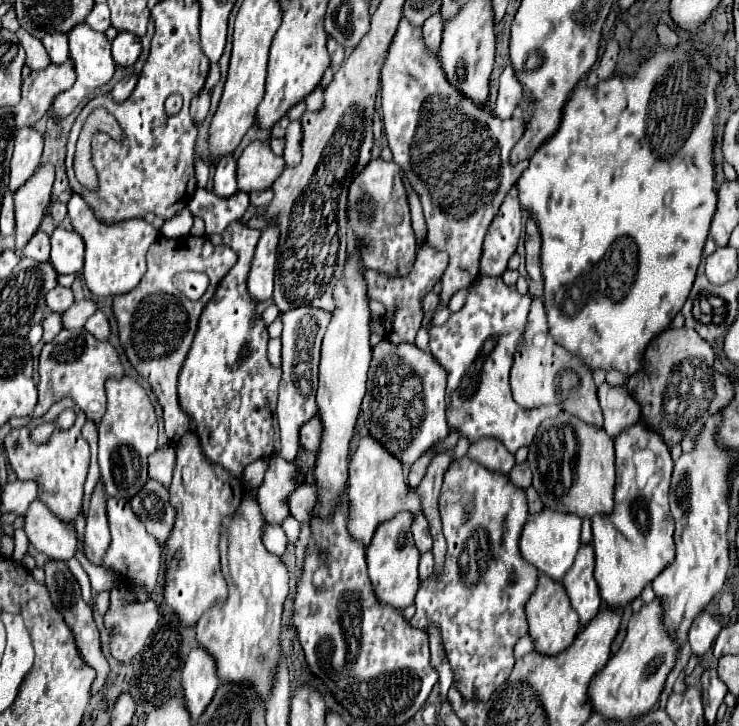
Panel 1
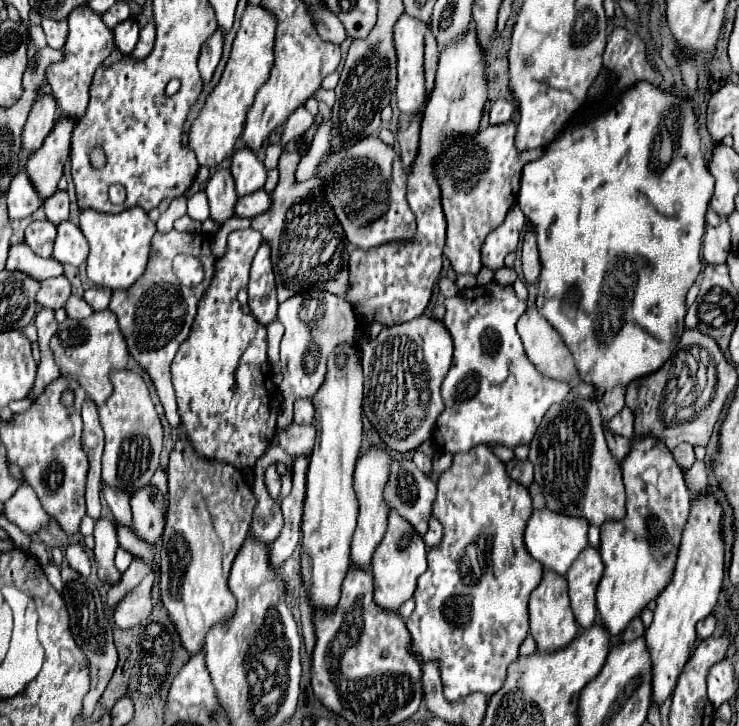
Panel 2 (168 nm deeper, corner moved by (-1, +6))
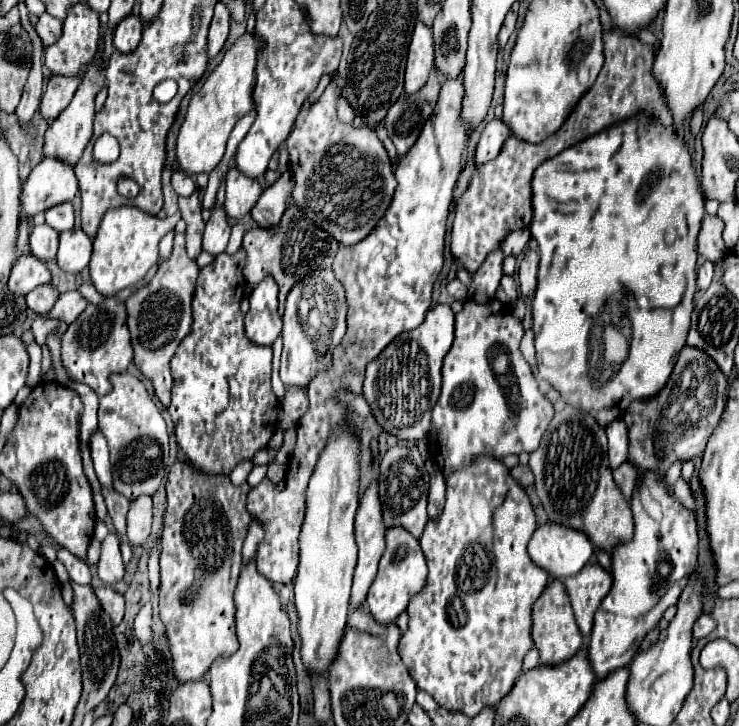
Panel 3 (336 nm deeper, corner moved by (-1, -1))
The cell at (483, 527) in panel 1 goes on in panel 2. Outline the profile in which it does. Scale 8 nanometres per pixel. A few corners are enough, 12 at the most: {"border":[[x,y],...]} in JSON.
{"border":[[488,446],[438,480],[410,652],[446,700],[498,692],[542,564]]}

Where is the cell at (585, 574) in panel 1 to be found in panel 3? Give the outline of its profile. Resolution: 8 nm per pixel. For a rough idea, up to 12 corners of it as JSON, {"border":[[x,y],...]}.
{"border":[[588,563],[564,581],[576,623],[590,639],[594,613],[612,575]]}

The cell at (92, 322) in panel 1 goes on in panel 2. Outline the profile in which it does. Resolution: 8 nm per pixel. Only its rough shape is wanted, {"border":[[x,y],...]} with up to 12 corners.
{"border":[[80,296],[66,302],[68,318],[82,320],[92,308]]}

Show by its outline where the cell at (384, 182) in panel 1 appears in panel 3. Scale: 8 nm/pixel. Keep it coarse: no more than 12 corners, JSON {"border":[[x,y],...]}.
{"border":[[340,89],[286,139],[296,205],[366,239],[396,179],[374,129],[336,121]]}

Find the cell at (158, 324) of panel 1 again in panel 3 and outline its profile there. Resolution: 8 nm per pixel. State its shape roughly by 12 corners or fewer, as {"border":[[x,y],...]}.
{"border":[[172,257],[126,299],[134,365],[171,403],[170,361],[192,327],[200,269]]}

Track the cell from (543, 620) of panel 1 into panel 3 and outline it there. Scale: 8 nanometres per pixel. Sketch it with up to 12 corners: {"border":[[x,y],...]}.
{"border":[[554,579],[532,607],[540,663],[582,647],[570,599]]}

